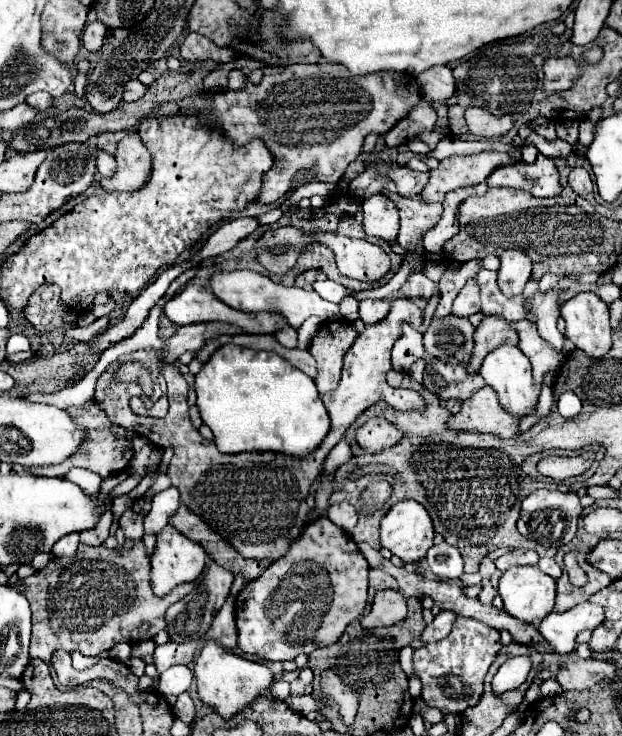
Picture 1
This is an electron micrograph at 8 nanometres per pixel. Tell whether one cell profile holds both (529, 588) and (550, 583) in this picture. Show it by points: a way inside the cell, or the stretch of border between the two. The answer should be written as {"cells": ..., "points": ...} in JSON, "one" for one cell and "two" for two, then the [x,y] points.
{"cells":"one","points":[[540,588]]}

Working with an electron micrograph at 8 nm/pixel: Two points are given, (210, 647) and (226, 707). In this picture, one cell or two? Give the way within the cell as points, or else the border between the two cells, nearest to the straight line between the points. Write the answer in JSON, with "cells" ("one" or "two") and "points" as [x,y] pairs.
{"cells":"one","points":[[232,700]]}

